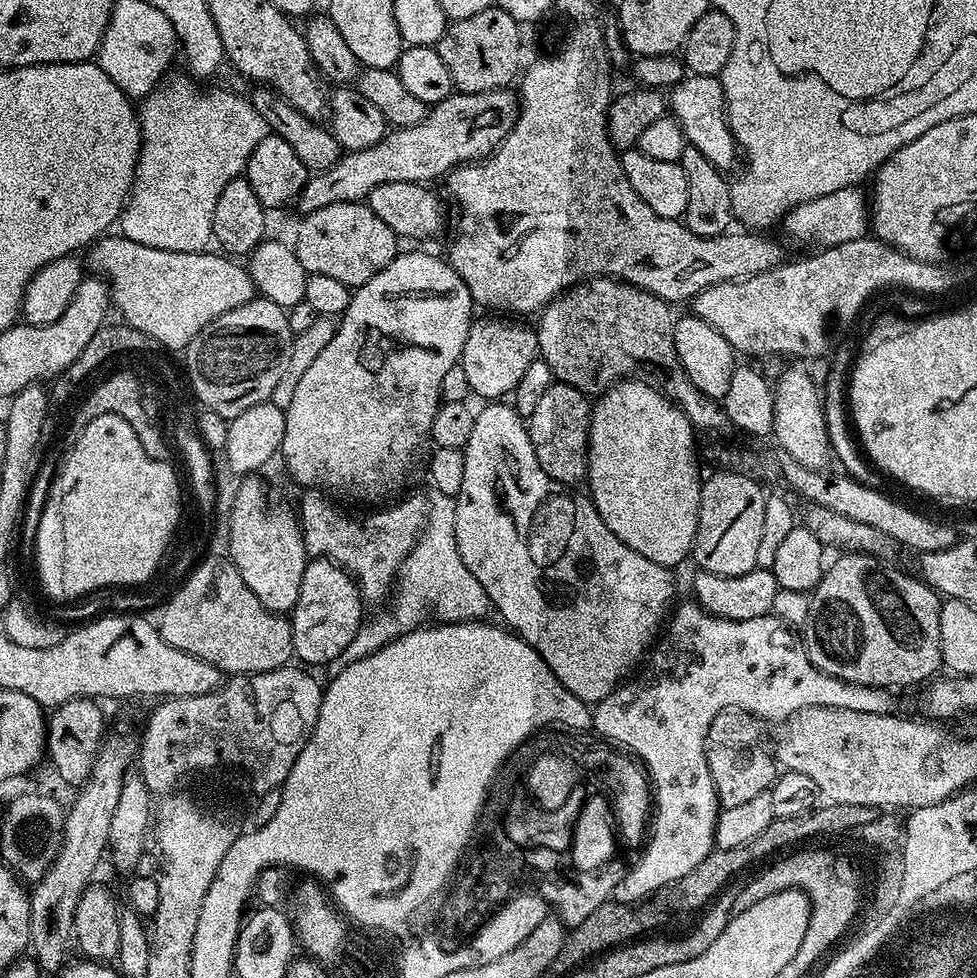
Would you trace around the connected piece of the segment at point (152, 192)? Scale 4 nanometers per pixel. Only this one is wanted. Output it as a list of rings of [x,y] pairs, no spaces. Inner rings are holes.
[[[184,76],[177,80],[165,79],[149,96],[139,101],[140,157],[136,160],[132,190],[124,203],[124,211],[120,213],[118,228],[123,236],[142,246],[175,252],[203,252],[213,239],[212,223],[218,194],[222,194],[226,182],[245,175],[254,146],[270,134],[270,129],[266,118],[254,110],[251,99],[244,97],[243,100],[220,88],[213,92],[199,92],[195,88],[197,85]]]

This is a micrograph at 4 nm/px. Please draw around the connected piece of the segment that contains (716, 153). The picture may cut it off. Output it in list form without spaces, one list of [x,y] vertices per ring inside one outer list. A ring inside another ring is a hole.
[[[687,75],[671,89],[668,106],[671,115],[675,116],[684,130],[685,141],[691,147],[702,150],[702,154],[706,154],[716,168],[728,170],[736,156],[738,160],[738,145],[728,128],[724,91],[719,76]]]

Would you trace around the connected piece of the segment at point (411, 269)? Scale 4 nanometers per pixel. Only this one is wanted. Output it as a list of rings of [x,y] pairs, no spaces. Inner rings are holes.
[[[401,251],[390,262],[390,266],[378,270],[378,274],[370,278],[370,282],[355,289],[347,310],[339,317],[334,338],[330,338],[326,350],[322,350],[322,354],[314,358],[314,363],[306,369],[306,374],[302,374],[298,386],[294,386],[294,398],[290,398],[290,406],[284,409],[286,430],[282,434],[279,455],[284,456],[285,462],[288,463],[289,474],[298,483],[305,484],[308,490],[315,490],[332,498],[341,496],[344,500],[361,500],[364,504],[372,504],[368,506],[380,506],[385,502],[395,501],[405,491],[403,488],[407,486],[408,479],[412,476],[412,467],[415,466],[424,443],[426,445],[429,443],[434,414],[442,403],[440,396],[442,378],[451,367],[460,363],[460,355],[466,346],[466,338],[470,334],[470,326],[474,319],[472,308],[474,309],[474,301],[470,290],[466,290],[466,282],[462,282],[462,278],[454,271],[447,259],[440,257],[439,260],[428,252]]]

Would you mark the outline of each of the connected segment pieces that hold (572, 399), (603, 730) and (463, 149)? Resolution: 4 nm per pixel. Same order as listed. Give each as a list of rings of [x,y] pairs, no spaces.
[[[554,382],[542,398],[538,398],[538,403],[534,405],[534,414],[526,417],[530,442],[534,446],[534,454],[538,454],[538,466],[546,470],[546,474],[551,480],[557,480],[559,484],[565,486],[576,486],[585,479],[588,471],[588,427],[592,417],[592,404],[589,397],[579,392],[574,386]]]
[[[695,602],[678,608],[671,613],[666,631],[659,637],[651,653],[652,661],[651,656],[647,661],[648,669],[641,676],[633,675],[625,679],[614,691],[606,694],[606,698],[599,700],[592,712],[595,735],[613,740],[621,744],[616,746],[631,753],[646,769],[654,789],[654,819],[650,824],[650,835],[640,852],[644,852],[640,861],[627,869],[622,882],[612,892],[611,899],[618,904],[635,905],[649,899],[659,888],[666,888],[675,880],[690,874],[712,853],[716,843],[716,818],[721,806],[714,790],[714,778],[710,778],[708,731],[710,722],[714,722],[719,712],[726,708],[737,708],[739,712],[751,712],[764,722],[783,722],[811,704],[863,712],[889,711],[889,689],[858,686],[820,672],[810,662],[803,639],[775,614],[762,618],[727,620],[710,615]]]
[[[499,88],[489,92],[458,92],[453,91],[442,102],[431,105],[422,118],[409,128],[392,128],[374,146],[363,148],[361,152],[348,152],[341,155],[336,164],[324,172],[313,172],[302,186],[299,196],[294,201],[294,208],[300,214],[307,214],[314,210],[322,210],[322,206],[334,206],[338,202],[363,201],[382,182],[414,182],[424,184],[447,177],[448,173],[462,164],[470,164],[477,160],[485,160],[487,156],[504,141],[506,134],[516,124],[516,115],[520,112],[520,101],[515,91]]]

